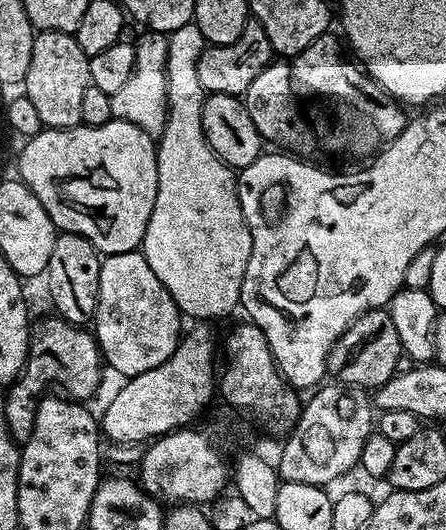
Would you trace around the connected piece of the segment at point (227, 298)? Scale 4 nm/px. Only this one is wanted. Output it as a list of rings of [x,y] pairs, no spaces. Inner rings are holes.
[[[193,21],[181,25],[181,29],[170,32],[167,35],[167,44],[169,45],[169,53],[167,54],[167,123],[163,126],[163,130],[157,139],[157,150],[159,153],[159,188],[157,189],[157,201],[153,213],[149,217],[149,225],[145,229],[145,237],[141,244],[141,250],[145,258],[149,261],[149,269],[153,269],[153,273],[157,273],[157,277],[165,285],[165,289],[173,297],[173,301],[179,306],[180,312],[184,316],[192,315],[195,321],[211,321],[214,315],[223,315],[226,311],[231,311],[234,307],[240,306],[239,294],[241,293],[241,281],[245,273],[245,265],[249,261],[249,253],[251,252],[251,234],[247,228],[247,222],[243,220],[241,213],[241,205],[237,194],[237,183],[233,178],[232,168],[223,163],[213,153],[213,149],[207,144],[207,138],[203,132],[201,125],[201,109],[203,108],[203,100],[205,92],[201,85],[200,79],[197,78],[197,60],[201,57],[205,40],[201,29]]]

